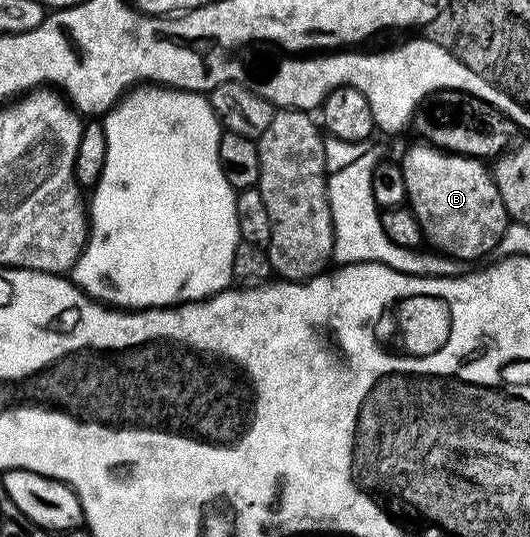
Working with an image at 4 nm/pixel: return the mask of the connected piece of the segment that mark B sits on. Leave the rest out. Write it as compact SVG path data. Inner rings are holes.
M427 142L419 143L405 154L399 166L406 178L407 207L418 218L425 241L432 243L437 253L451 256L453 260L473 262L487 252L495 253L510 221L489 165L472 156L455 156Z

